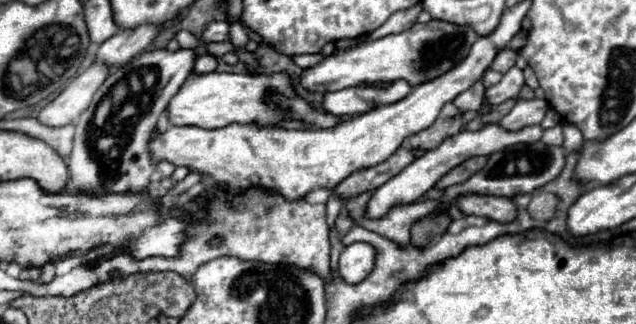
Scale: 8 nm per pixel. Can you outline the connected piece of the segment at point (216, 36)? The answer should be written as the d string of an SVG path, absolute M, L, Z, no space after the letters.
M209 22L201 34L203 42L223 42L229 40L229 22Z

